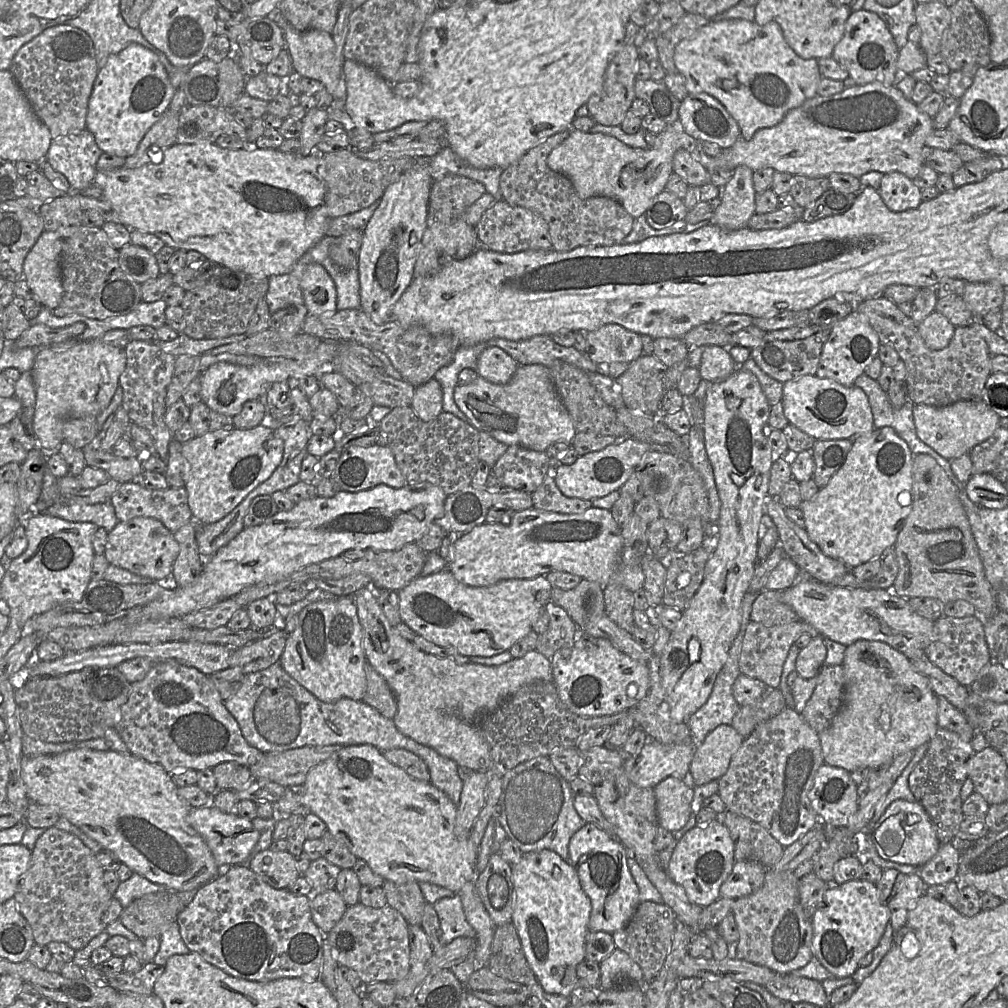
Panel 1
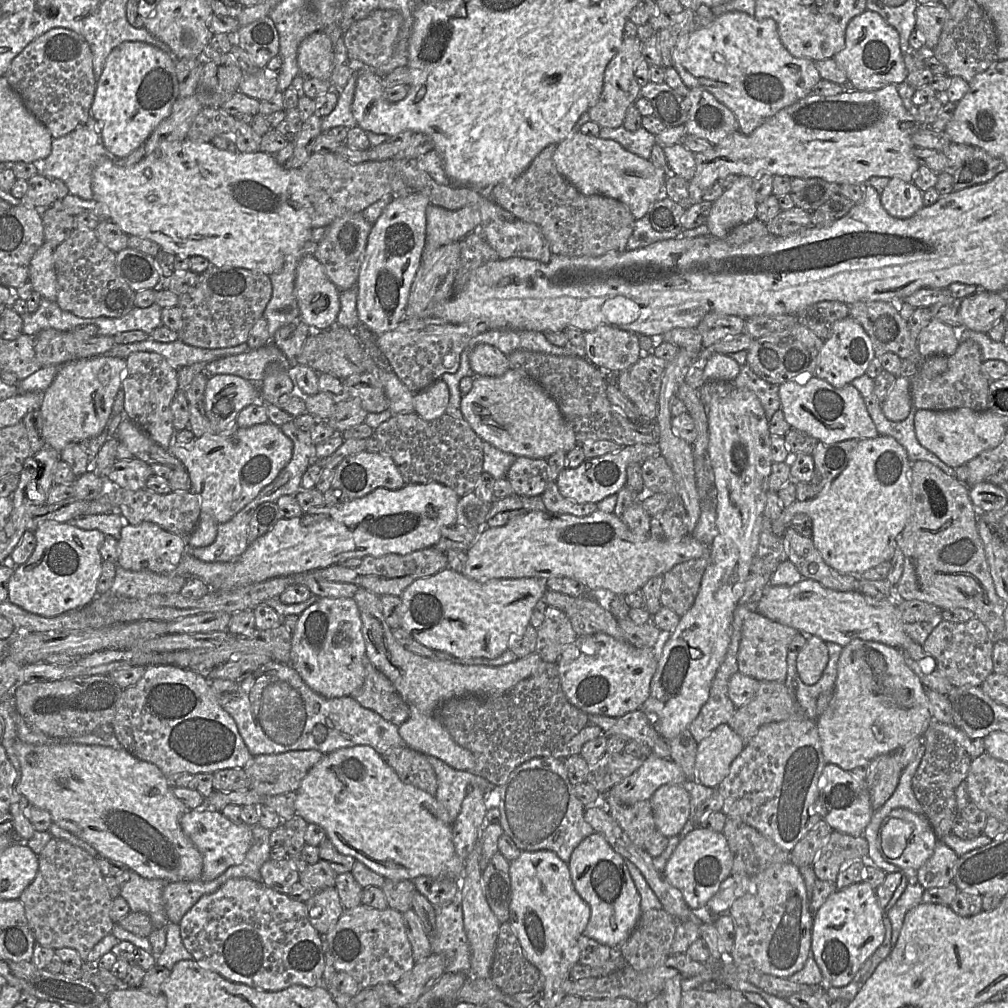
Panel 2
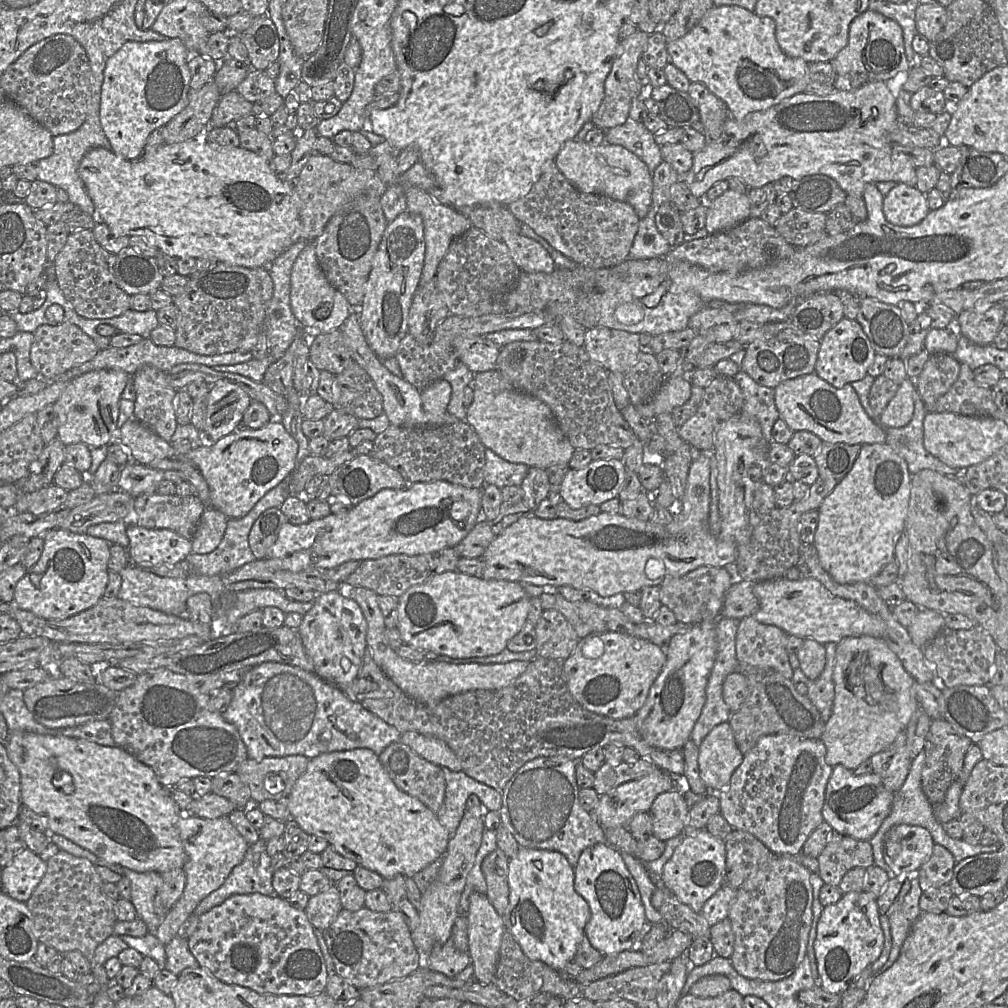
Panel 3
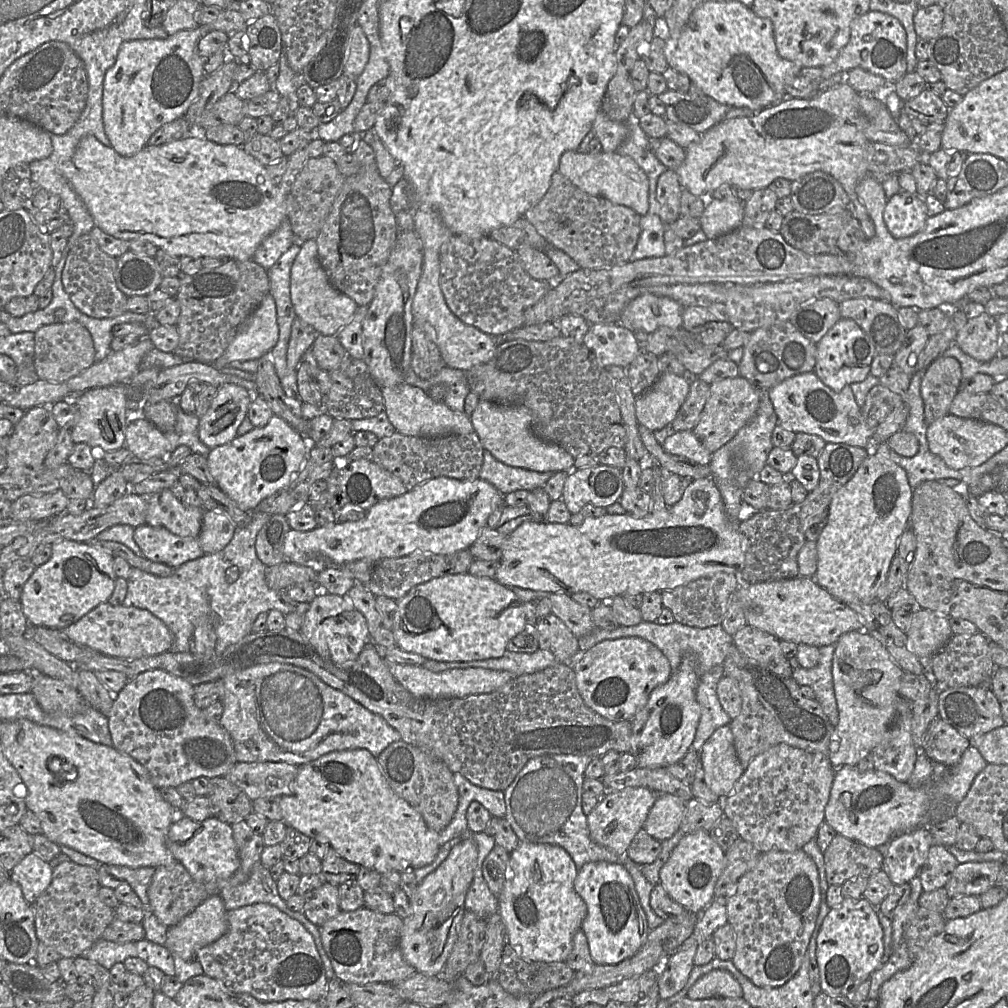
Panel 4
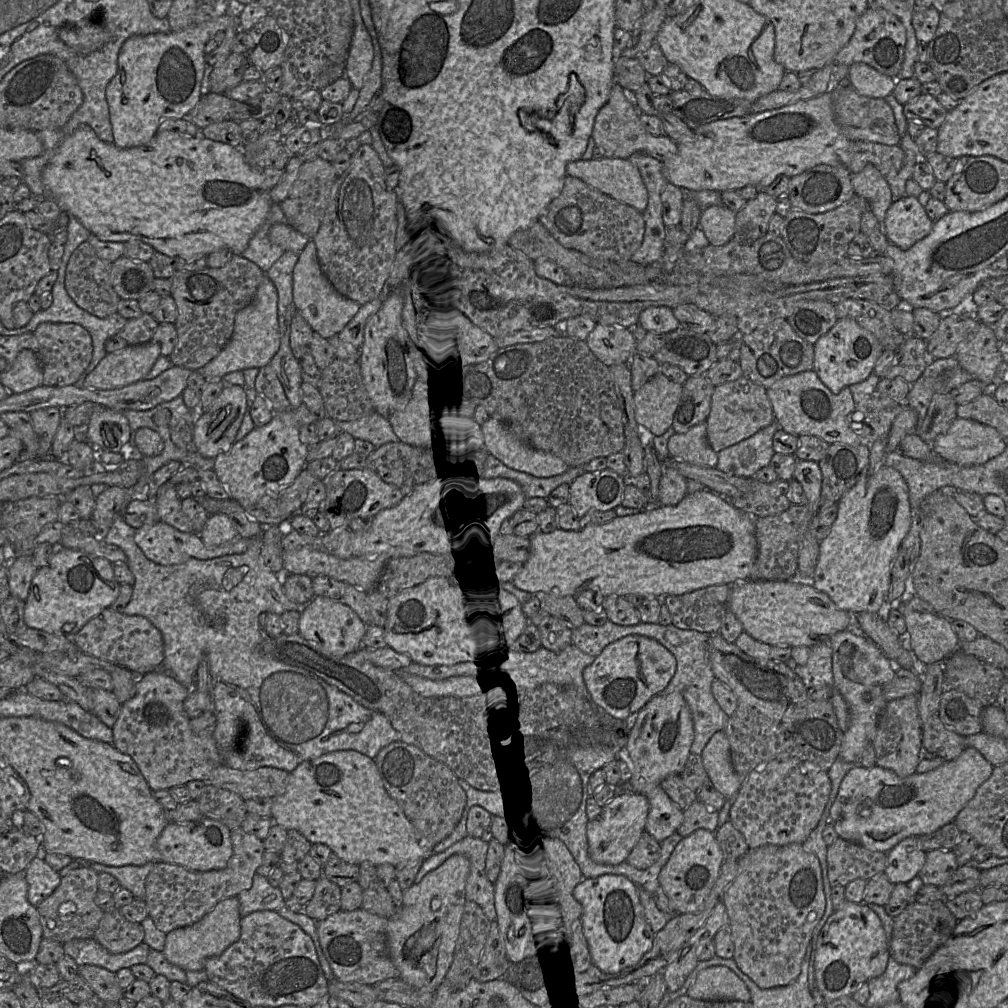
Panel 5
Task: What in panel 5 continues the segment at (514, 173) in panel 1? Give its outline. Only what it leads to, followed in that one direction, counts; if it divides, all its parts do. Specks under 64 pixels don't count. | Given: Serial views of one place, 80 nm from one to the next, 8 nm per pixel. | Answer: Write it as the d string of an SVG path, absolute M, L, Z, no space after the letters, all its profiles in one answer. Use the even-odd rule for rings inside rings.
M570 176L565 177L560 193L550 201L536 220L563 247L599 260L631 259L644 235L642 213Z

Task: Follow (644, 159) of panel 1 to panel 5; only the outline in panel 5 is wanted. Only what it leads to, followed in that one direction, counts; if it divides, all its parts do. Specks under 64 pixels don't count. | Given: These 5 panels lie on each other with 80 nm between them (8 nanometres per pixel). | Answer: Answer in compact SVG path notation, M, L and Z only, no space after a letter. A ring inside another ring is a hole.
M605 158L569 162L566 175L578 178L601 193L643 213L648 192L638 169L621 158Z

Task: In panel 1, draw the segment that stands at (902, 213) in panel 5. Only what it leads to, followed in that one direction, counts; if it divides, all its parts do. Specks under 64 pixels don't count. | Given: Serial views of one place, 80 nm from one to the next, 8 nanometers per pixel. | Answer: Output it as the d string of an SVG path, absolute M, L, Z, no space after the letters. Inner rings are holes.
M896 171L883 174L878 192L893 212L915 209L923 202L921 190L913 180Z

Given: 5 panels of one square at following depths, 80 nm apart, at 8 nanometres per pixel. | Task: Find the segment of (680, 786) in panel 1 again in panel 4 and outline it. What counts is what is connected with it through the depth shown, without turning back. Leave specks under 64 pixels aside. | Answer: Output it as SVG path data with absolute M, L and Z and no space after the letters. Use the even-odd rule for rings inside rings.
M658 794L643 828L659 842L671 838L680 829L686 803L672 794Z

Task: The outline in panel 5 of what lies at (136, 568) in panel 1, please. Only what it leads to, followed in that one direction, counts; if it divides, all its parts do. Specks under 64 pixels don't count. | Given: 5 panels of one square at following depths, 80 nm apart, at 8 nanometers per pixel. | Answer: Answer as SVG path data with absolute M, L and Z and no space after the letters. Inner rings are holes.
M157 521L151 526L137 529L134 541L150 561L161 566L171 566L190 559L208 560L226 555L242 554L247 551L253 539L236 538L221 546L206 546L198 534L184 533L166 523Z

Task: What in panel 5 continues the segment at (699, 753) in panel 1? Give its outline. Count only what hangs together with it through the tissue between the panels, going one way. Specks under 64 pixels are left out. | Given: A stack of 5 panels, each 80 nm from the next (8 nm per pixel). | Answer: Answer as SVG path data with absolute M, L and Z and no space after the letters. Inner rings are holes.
M716 732L701 753L703 766L714 787L726 799L733 798L738 793L742 780L734 770L730 744L724 732Z

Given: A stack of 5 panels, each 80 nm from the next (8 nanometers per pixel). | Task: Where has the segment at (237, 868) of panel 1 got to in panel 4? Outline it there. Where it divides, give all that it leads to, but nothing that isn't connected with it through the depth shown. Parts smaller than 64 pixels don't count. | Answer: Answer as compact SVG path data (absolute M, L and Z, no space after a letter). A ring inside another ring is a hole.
M266 903L230 910L227 921L227 932L196 954L206 976L261 1002L324 999L328 987L325 969L313 936L300 922Z

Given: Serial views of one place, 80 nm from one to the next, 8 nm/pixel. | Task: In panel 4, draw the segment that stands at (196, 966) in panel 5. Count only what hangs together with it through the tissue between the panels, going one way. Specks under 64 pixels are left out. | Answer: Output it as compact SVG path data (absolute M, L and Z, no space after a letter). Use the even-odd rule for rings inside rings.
M219 895L202 902L179 923L168 928L165 945L173 957L190 961L197 952L228 930L227 910Z

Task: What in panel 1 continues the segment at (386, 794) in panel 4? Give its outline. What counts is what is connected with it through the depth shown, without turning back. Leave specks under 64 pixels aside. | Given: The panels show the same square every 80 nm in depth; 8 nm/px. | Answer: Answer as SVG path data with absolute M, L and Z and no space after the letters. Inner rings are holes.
M363 744L341 747L310 770L304 786L303 811L320 817L328 831L385 880L397 884L425 881L456 893L466 882L477 880L473 843L468 839L460 839L455 834L458 806L430 782L414 779L390 763L375 746Z

